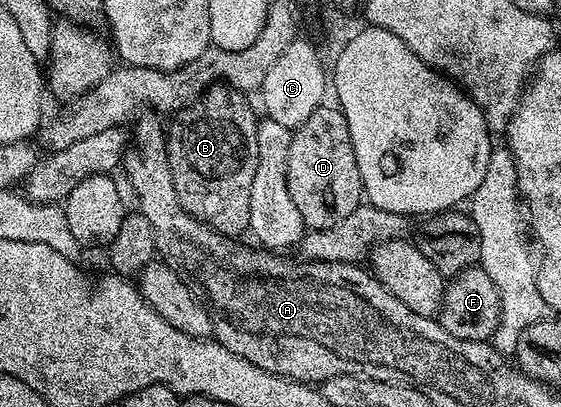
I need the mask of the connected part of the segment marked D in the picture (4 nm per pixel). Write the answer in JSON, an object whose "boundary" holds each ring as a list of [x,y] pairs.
{"boundary":[[[322,106],[293,132],[293,141],[289,144],[289,189],[291,198],[296,202],[305,225],[311,230],[334,228],[351,214],[363,202],[360,162],[356,158],[356,146],[352,142],[352,130],[340,107]]]}

